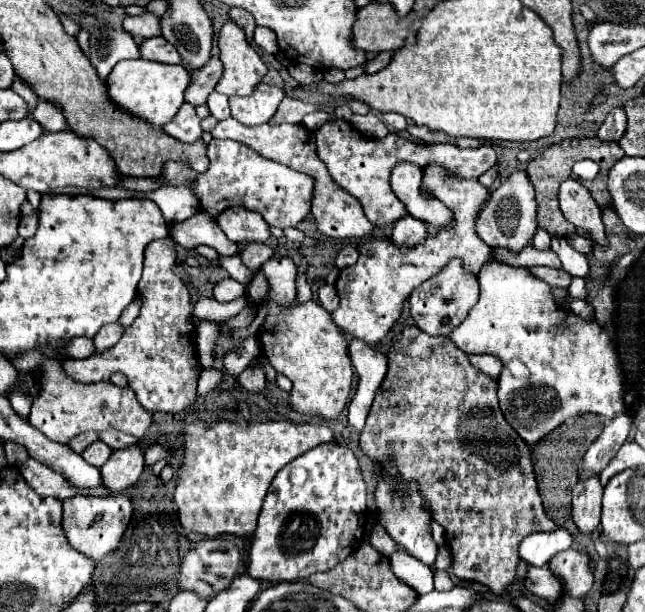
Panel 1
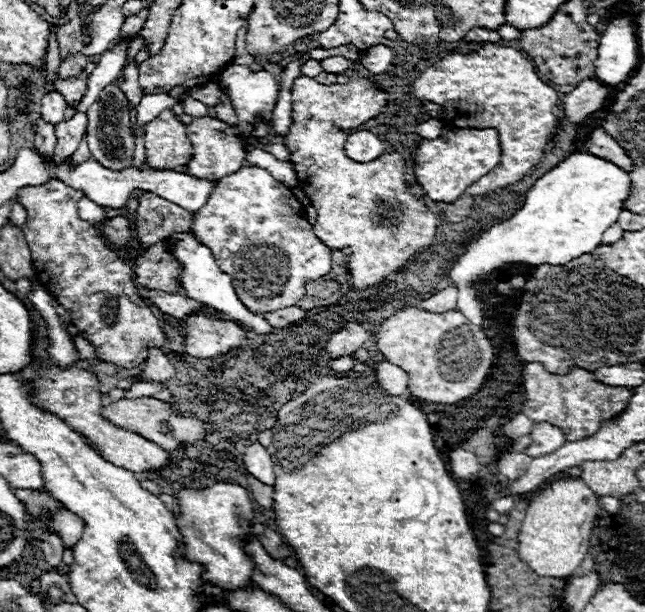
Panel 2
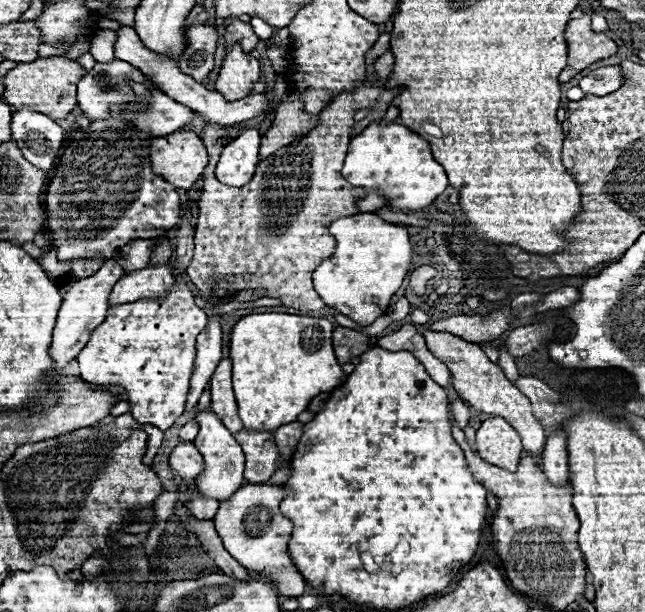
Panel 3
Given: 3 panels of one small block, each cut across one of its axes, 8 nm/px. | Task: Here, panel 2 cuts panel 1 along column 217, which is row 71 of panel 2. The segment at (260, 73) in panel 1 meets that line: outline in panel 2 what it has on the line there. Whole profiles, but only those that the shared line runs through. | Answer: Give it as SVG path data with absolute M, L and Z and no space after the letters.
M88 62L86 70L84 70L84 74L82 74L80 78L56 80L56 92L64 94L64 98L66 98L68 106L72 106L72 102L76 102L76 100L80 100L80 98L82 98L82 94L86 92L86 80L88 80L88 76L90 76L90 72L92 72L94 68L96 68L96 64Z

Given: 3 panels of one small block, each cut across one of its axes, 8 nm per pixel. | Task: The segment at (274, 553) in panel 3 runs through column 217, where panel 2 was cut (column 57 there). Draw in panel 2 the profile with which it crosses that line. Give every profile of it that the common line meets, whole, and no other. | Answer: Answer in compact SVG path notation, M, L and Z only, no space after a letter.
M66 508L62 512L58 512L58 514L54 514L48 522L62 536L64 546L74 546L80 540L82 530L84 530L82 520L76 514L70 514L70 510L66 510Z

